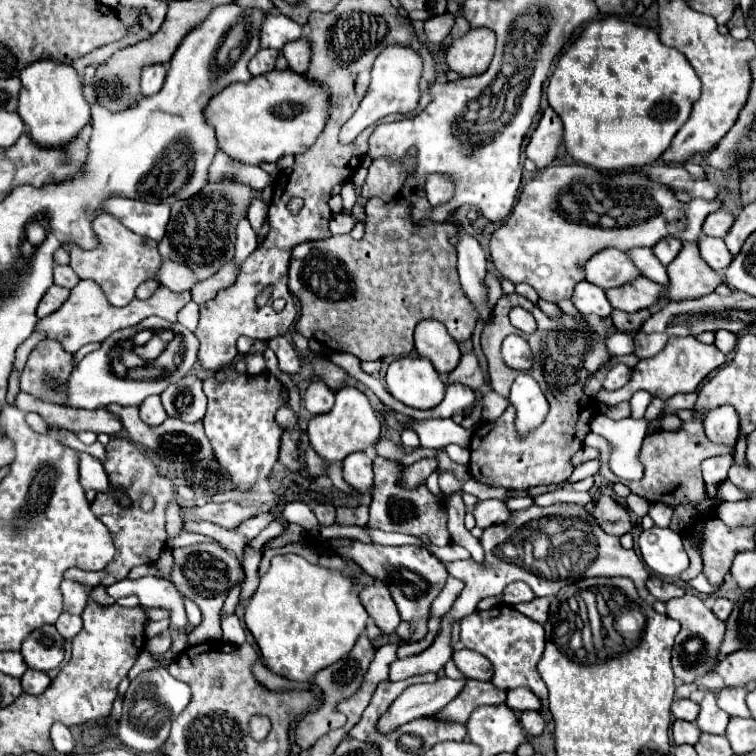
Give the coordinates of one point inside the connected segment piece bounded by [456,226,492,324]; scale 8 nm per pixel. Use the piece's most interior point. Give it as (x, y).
(471, 261)

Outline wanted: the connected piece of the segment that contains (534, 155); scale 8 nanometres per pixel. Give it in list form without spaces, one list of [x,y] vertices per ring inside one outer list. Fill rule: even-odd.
[[[548,106],[542,112],[540,122],[530,136],[530,142],[526,146],[526,156],[536,164],[536,168],[542,170],[554,162],[560,144],[562,144],[562,120]]]

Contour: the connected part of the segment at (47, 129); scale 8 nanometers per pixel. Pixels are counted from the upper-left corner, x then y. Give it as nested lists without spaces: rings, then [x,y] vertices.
[[[40,60],[20,72],[20,100],[18,114],[26,124],[32,140],[40,146],[62,146],[70,142],[90,120],[90,104],[84,100],[84,78],[64,62]]]

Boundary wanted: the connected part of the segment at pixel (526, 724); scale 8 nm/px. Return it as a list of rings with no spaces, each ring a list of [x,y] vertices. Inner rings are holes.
[[[522,712],[520,722],[522,722],[522,728],[526,730],[526,734],[530,734],[530,736],[540,736],[542,730],[546,728],[546,722],[540,716],[540,712]]]

